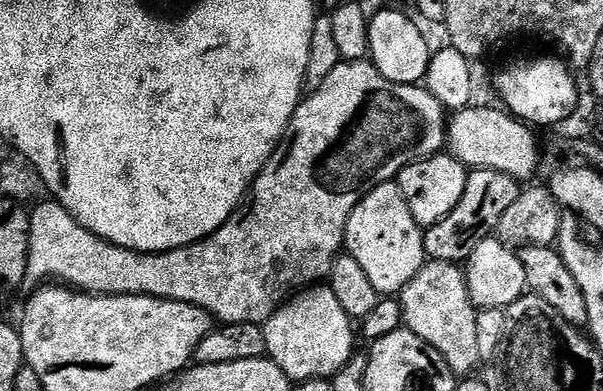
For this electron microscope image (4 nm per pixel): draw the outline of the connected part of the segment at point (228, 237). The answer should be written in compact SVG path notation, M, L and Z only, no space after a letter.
M369 60L343 61L341 65L336 67L336 71L332 71L332 75L328 75L328 79L324 79L324 83L320 83L320 87L316 92L303 96L302 100L298 102L294 118L290 120L288 135L283 137L282 142L278 144L278 150L268 159L268 163L262 168L253 185L250 186L248 204L239 205L237 211L212 235L208 235L203 241L198 241L195 245L185 245L183 249L173 249L163 253L137 253L131 249L114 245L110 241L104 240L100 235L88 231L61 203L53 199L45 199L46 201L42 201L38 206L33 206L30 209L26 285L38 287L43 283L61 283L83 293L92 293L104 297L115 297L116 295L159 297L165 301L192 303L196 307L208 311L211 317L219 322L228 325L232 323L256 323L257 325L262 325L281 308L287 298L295 291L317 286L329 278L332 263L344 249L348 215L352 215L356 203L360 203L360 199L364 199L364 195L368 195L368 191L372 191L378 185L383 185L385 181L395 180L399 171L404 167L408 167L408 163L416 163L425 157L435 157L437 153L443 152L447 145L447 110L442 108L441 103L425 87L421 84L398 85L395 82L389 82Z

